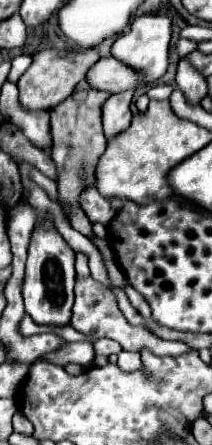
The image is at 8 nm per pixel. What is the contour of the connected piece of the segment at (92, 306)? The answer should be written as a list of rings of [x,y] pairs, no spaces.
[[[85,278],[85,280],[77,280],[75,284],[75,304],[73,304],[73,316],[71,316],[71,326],[85,334],[87,338],[91,340],[99,340],[99,338],[111,338],[111,340],[117,340],[121,344],[123,350],[133,350],[133,352],[139,352],[141,348],[147,348],[151,350],[153,354],[157,356],[181,356],[181,354],[187,354],[191,352],[193,348],[189,348],[187,344],[183,342],[169,342],[169,340],[163,340],[155,334],[151,334],[147,328],[141,328],[141,326],[131,326],[125,316],[121,314],[119,306],[117,306],[117,300],[115,300],[115,294],[95,282],[93,278]]]

